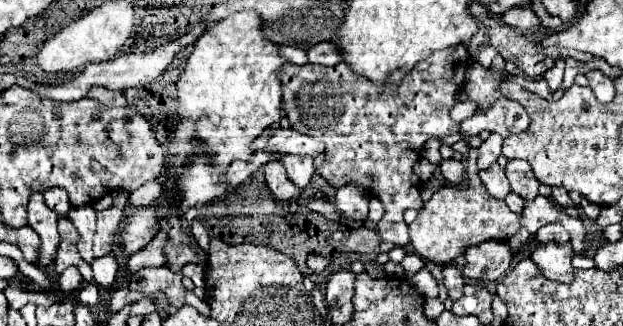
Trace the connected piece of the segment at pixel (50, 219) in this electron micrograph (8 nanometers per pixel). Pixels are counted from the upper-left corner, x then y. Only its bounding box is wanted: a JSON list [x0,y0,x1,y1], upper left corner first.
[28,192,60,266]

